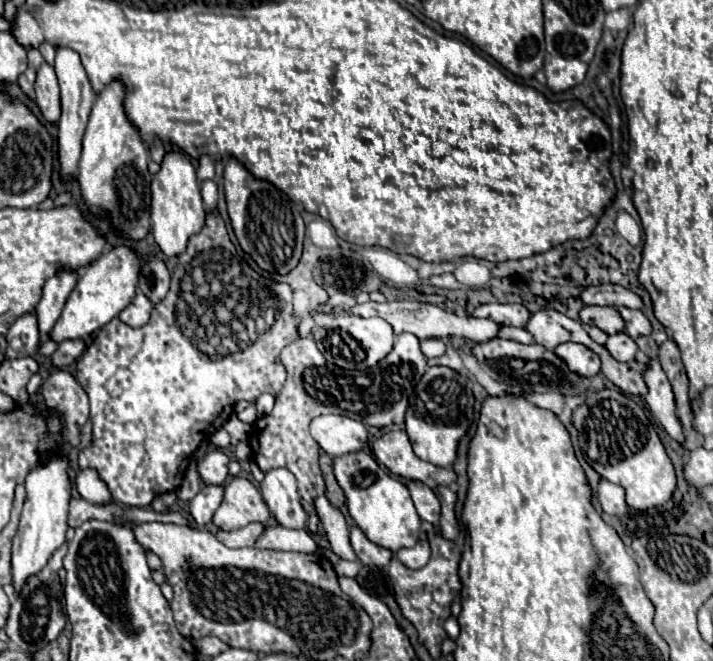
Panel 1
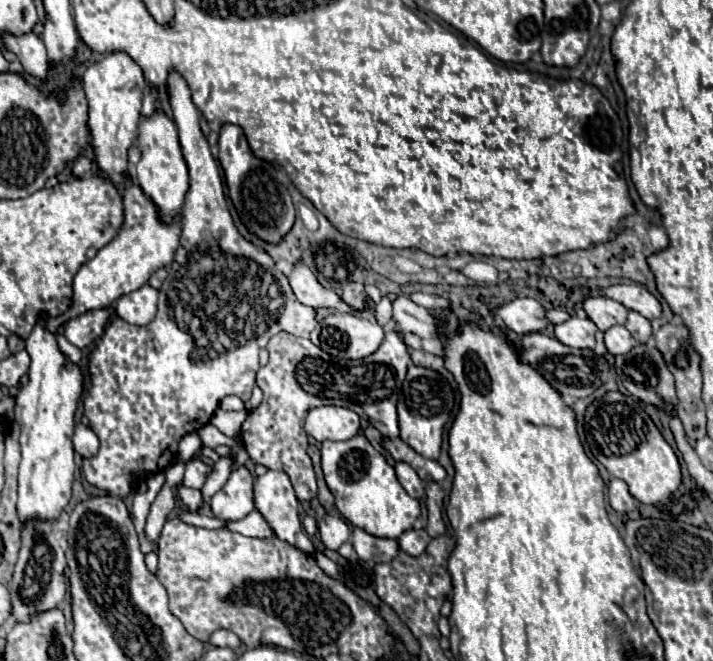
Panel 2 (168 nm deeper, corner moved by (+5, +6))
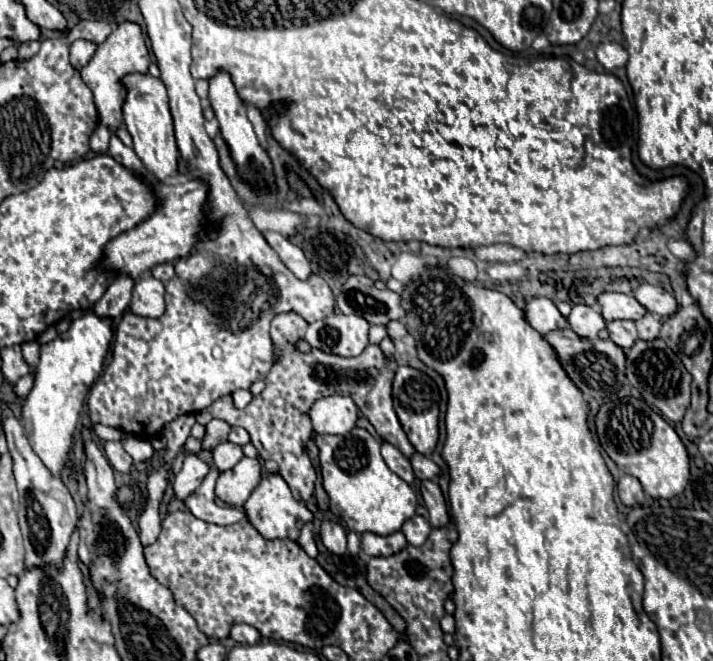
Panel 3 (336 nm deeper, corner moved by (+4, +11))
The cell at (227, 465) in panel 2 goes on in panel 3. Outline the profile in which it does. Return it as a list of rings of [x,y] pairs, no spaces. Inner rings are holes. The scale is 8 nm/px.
[[[221,443],[215,447],[213,451],[213,463],[219,467],[219,471],[227,471],[233,469],[235,463],[239,463],[243,459],[243,449],[235,443]]]

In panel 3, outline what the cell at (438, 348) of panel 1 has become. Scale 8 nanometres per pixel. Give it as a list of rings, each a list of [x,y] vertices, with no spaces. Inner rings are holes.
[[[389,321],[385,327],[387,327],[387,335],[393,341],[397,341],[397,339],[401,339],[401,337],[407,335],[407,329],[405,329],[405,325],[401,321]]]

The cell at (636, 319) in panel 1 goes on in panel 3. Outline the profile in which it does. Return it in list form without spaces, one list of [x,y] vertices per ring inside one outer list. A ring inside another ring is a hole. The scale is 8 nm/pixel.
[[[647,313],[643,319],[639,319],[637,323],[637,331],[639,331],[639,339],[643,341],[653,341],[659,337],[659,329],[661,329],[661,319],[655,317],[653,313]]]

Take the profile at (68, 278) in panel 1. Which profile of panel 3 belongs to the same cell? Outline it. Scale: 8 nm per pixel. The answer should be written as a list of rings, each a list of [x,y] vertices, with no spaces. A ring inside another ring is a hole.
[[[91,311],[91,313],[83,313],[79,319],[75,319],[71,323],[71,327],[65,333],[61,333],[55,341],[41,345],[41,361],[35,369],[35,385],[23,403],[23,421],[25,421],[25,431],[29,435],[31,447],[35,449],[39,459],[47,465],[47,469],[53,475],[59,475],[67,463],[67,455],[71,449],[71,435],[77,429],[85,397],[87,397],[91,385],[95,383],[95,379],[103,371],[103,363],[105,363],[107,351],[111,347],[111,339],[113,339],[113,319],[99,317]]]

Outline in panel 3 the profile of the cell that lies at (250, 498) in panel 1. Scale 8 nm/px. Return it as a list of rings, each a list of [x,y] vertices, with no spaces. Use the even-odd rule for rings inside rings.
[[[243,457],[233,469],[219,475],[215,495],[229,505],[243,505],[253,489],[261,481],[261,463],[257,459]]]

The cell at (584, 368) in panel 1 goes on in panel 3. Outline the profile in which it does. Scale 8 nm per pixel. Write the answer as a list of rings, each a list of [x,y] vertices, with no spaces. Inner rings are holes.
[[[573,305],[569,323],[577,335],[587,339],[595,339],[597,333],[605,327],[605,319],[601,317],[601,313],[589,305]]]

